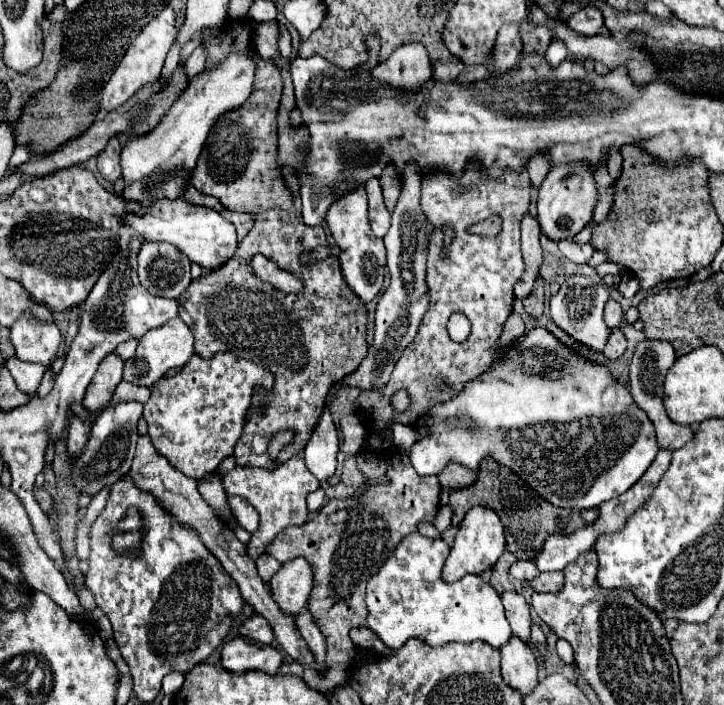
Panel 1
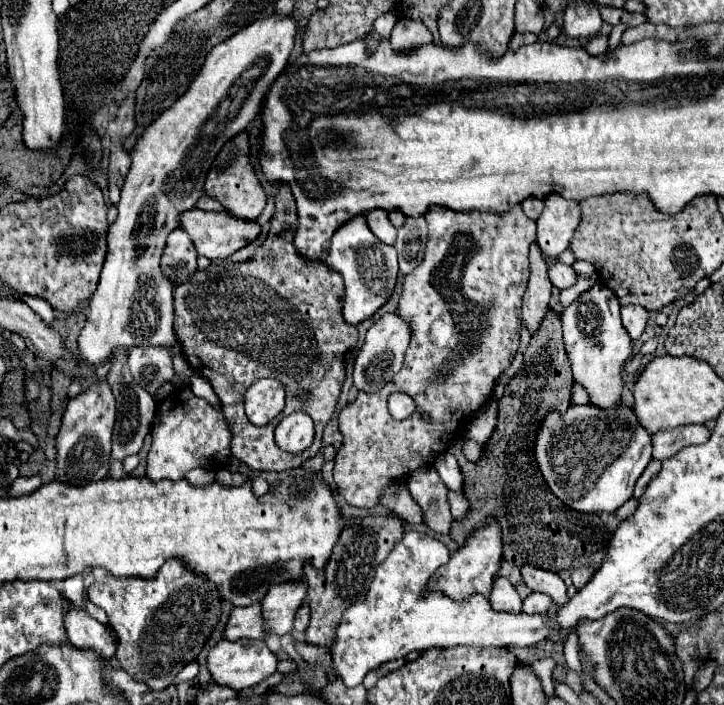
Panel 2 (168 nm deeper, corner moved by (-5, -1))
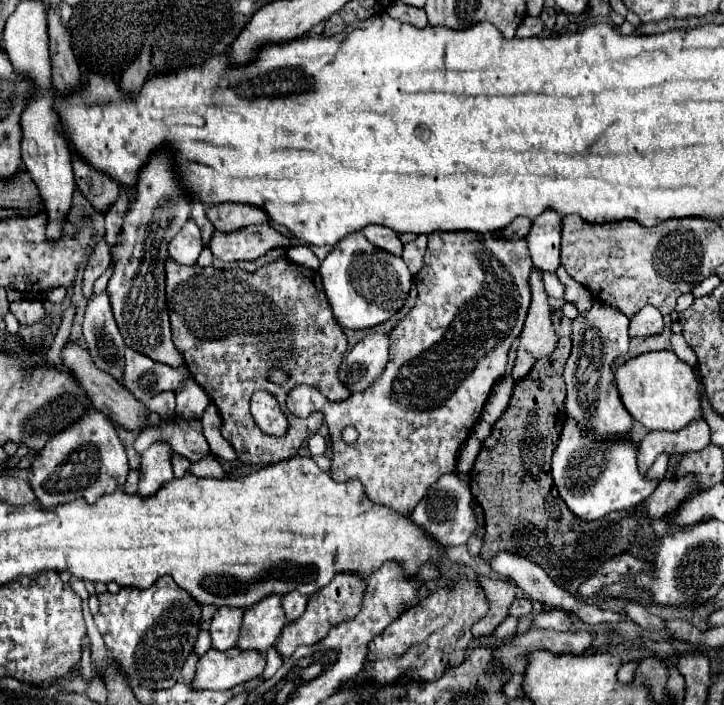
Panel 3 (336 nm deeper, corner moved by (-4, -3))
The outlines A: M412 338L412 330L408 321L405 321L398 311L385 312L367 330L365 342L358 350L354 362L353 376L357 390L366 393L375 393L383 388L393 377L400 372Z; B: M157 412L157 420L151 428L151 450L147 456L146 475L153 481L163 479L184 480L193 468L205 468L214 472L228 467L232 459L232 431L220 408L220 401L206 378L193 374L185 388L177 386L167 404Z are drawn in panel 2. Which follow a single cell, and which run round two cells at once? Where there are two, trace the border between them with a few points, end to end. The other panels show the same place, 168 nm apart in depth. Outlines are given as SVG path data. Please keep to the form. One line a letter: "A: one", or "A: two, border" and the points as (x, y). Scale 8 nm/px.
A: one
B: two, border (188, 385), (196, 395), (204, 397), (212, 405), (219, 407)

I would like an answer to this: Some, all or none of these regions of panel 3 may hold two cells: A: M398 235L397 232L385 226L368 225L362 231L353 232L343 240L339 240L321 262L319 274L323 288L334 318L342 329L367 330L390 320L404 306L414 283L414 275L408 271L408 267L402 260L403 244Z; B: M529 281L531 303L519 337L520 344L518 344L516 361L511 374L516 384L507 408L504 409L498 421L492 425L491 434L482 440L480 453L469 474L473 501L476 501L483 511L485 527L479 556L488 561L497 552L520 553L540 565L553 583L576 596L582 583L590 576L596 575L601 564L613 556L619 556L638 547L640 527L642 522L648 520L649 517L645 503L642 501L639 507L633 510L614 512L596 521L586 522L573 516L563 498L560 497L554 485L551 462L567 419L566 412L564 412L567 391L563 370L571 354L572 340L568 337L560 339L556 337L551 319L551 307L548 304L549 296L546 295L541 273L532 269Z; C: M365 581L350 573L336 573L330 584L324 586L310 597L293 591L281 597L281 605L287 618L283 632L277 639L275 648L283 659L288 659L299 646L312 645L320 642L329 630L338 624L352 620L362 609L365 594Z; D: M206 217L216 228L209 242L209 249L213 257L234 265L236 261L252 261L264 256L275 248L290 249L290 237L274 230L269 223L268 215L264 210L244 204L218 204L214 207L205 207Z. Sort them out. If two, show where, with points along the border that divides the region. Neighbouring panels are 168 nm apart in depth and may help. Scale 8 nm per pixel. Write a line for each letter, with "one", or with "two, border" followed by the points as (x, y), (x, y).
A: two, border (362, 231), (361, 234), (376, 247), (401, 257)
B: two, border (559, 339), (553, 350), (538, 359), (530, 371), (516, 382)
C: two, border (309, 597), (306, 600), (302, 613), (295, 619), (287, 621)
D: two, border (268, 222), (250, 224), (229, 232), (216, 231)

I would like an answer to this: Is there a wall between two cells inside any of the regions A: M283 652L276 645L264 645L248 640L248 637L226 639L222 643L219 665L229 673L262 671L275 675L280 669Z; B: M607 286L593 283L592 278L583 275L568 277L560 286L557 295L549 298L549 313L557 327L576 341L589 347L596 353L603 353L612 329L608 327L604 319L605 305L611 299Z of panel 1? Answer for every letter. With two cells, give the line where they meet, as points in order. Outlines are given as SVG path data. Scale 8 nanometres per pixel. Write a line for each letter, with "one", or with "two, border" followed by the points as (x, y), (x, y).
A: one
B: one

